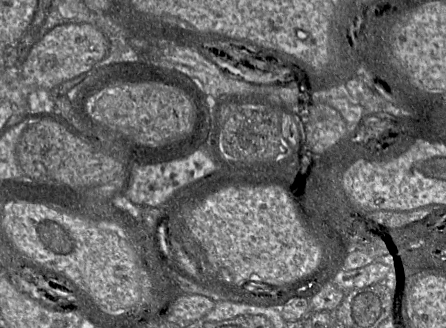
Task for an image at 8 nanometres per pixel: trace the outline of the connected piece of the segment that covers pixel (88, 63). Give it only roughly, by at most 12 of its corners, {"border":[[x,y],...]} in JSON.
{"border":[[88,23],[57,25],[20,64],[26,86],[51,90],[108,53]]}

